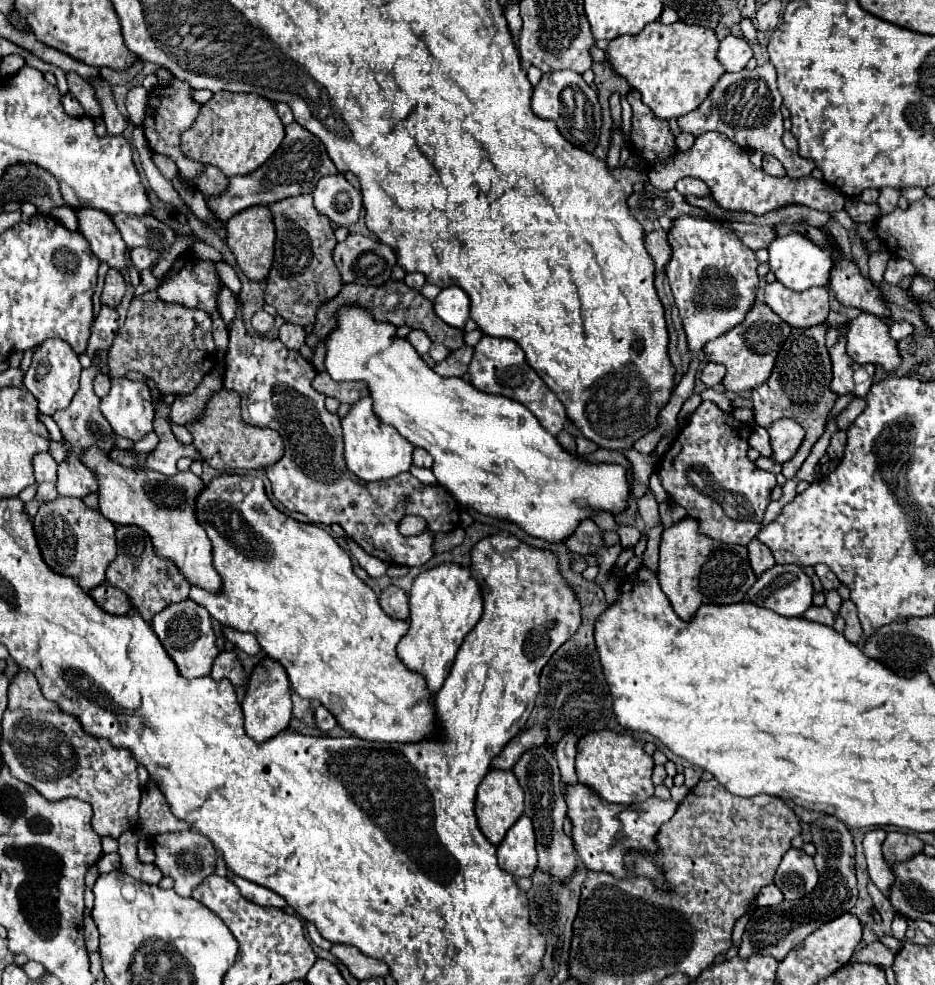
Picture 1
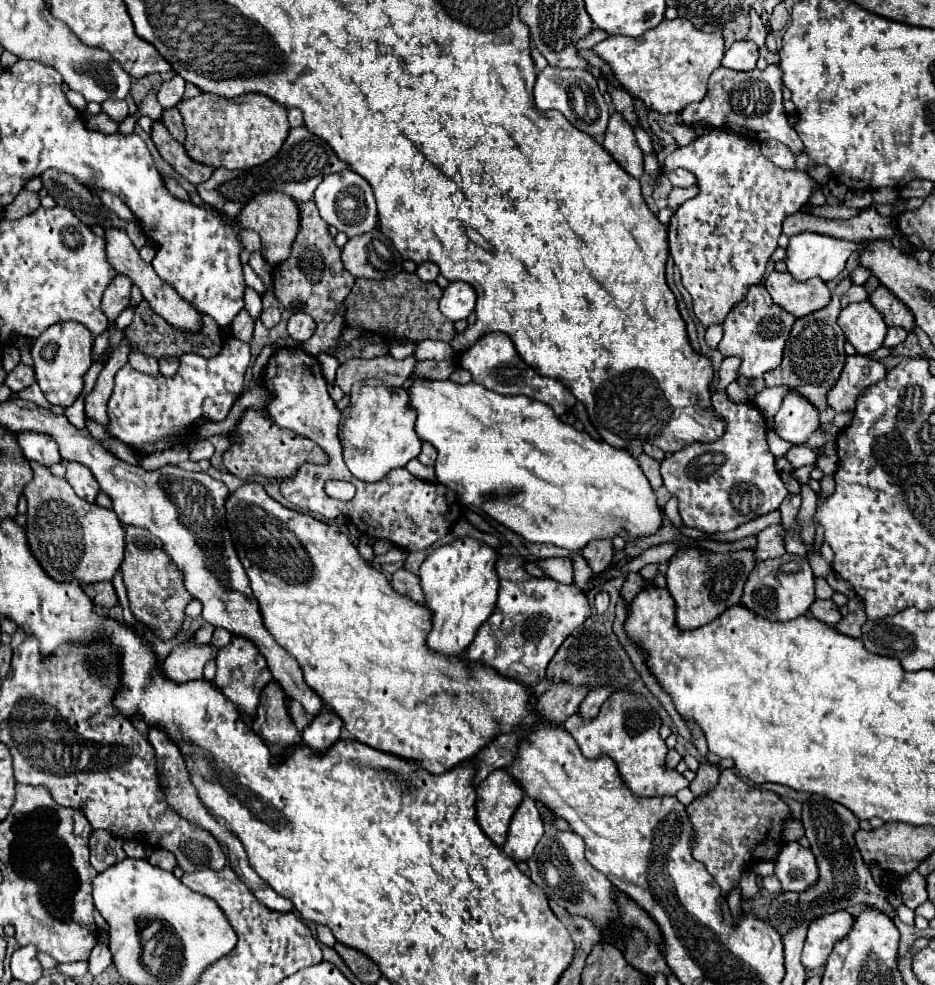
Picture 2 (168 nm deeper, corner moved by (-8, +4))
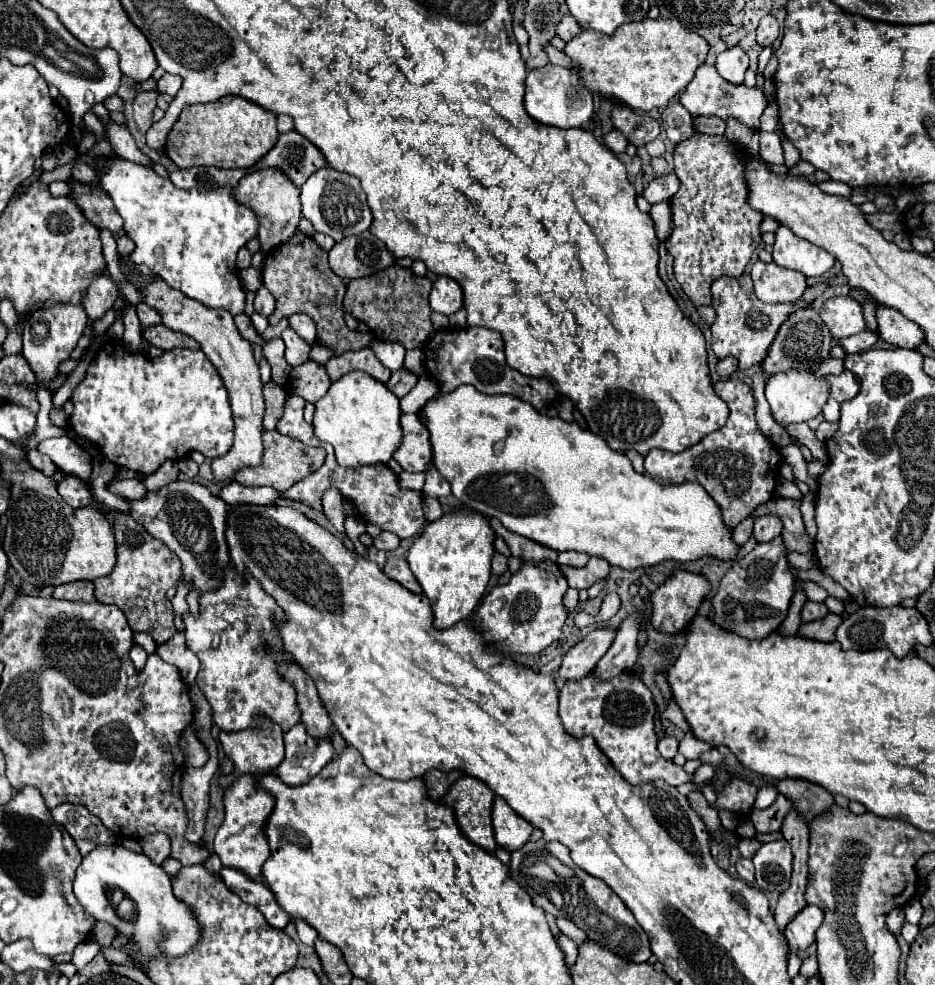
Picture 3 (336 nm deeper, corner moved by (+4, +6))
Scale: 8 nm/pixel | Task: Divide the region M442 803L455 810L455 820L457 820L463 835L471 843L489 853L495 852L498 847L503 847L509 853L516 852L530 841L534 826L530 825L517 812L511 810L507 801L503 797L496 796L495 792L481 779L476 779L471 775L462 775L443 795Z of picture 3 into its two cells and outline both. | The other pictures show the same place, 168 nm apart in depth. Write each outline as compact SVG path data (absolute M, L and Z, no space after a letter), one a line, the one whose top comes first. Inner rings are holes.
M464 774L457 779L454 785L451 785L449 791L442 797L442 803L455 810L455 820L457 820L463 835L471 843L489 853L495 852L496 848L498 848L492 825L492 811L495 796L495 792L486 783L483 783L481 779Z
M495 796L492 811L494 837L499 848L516 852L530 841L534 826L511 810L503 797Z

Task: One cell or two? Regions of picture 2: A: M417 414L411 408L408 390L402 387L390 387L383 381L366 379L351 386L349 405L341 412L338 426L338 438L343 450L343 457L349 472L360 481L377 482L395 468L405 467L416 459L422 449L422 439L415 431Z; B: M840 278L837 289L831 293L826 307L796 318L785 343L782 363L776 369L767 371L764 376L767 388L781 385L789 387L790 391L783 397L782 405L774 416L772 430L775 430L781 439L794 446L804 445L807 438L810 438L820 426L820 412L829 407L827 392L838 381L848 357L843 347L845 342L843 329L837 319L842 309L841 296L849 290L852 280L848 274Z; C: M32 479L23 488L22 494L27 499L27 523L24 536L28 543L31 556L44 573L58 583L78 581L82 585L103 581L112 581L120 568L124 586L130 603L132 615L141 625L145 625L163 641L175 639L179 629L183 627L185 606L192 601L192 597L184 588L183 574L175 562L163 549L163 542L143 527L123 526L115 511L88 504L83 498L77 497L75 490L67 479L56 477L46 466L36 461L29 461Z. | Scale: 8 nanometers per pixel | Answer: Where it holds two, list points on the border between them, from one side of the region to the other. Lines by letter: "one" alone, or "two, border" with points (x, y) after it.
A: one
B: two, border (790, 390), (796, 389), (820, 411)
C: two, border (125, 526), (124, 549), (120, 567)

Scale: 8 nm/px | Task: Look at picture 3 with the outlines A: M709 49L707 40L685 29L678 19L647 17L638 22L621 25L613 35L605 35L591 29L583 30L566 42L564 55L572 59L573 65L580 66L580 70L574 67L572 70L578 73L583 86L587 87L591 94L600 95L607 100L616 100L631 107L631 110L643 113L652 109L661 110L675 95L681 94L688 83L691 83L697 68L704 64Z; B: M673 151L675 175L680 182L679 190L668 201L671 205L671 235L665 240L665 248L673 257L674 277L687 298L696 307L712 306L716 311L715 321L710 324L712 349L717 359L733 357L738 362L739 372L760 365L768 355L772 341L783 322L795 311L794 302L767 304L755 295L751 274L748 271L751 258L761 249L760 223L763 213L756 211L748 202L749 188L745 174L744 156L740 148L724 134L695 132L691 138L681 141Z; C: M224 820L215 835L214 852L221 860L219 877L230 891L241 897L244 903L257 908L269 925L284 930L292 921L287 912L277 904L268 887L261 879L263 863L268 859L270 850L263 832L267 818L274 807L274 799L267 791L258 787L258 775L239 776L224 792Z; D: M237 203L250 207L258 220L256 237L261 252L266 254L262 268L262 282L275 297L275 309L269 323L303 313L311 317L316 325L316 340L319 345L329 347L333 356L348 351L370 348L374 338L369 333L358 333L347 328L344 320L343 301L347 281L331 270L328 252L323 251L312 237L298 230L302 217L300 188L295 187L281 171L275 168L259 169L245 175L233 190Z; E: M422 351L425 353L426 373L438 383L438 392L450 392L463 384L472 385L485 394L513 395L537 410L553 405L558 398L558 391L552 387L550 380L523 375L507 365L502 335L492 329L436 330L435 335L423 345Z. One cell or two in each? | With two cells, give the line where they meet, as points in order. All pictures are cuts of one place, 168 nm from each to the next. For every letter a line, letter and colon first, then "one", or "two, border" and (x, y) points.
A: one
B: two, border (747, 271), (739, 276), (717, 278), (709, 290), (712, 305)
C: two, border (222, 866), (233, 866), (252, 878), (260, 879)
D: two, border (298, 230), (282, 244), (266, 254)
E: one

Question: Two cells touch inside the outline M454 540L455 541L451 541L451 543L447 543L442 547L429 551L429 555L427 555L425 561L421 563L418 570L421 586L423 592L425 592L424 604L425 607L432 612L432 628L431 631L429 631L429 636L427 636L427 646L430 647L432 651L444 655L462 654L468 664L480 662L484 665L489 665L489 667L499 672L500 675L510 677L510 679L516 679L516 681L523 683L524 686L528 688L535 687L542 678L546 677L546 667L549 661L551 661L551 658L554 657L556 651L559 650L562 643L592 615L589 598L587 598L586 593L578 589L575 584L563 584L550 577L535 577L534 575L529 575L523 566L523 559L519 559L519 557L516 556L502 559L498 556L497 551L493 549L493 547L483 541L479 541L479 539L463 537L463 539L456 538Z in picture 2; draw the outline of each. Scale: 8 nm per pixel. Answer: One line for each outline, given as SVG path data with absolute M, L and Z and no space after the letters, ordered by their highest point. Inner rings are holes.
M471 537L454 540L429 551L418 570L425 592L424 604L432 612L432 628L427 636L427 646L444 655L464 654L480 625L495 611L500 585L496 573L500 557L493 547Z
M510 556L508 559L499 558L496 573L499 576L500 585L495 611L487 621L480 625L471 645L464 651L464 660L468 664L480 662L489 665L500 675L516 679L524 686L533 688L542 678L546 677L546 667L562 643L592 615L589 598L575 584L563 584L550 577L529 575L523 566L523 559L516 556Z

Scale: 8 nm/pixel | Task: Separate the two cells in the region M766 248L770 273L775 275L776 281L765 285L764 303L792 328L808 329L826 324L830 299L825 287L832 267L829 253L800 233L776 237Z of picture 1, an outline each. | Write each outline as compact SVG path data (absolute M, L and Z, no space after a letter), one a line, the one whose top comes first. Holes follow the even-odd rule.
M791 233L785 237L776 237L767 247L769 251L770 273L775 275L779 283L791 291L807 291L812 287L826 287L832 267L832 260L825 249L812 243L808 237L800 233Z
M776 280L765 285L764 295L764 303L792 328L808 329L826 324L830 299L825 287L798 292Z

